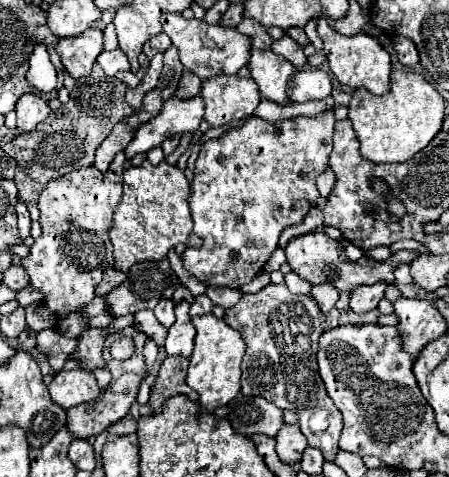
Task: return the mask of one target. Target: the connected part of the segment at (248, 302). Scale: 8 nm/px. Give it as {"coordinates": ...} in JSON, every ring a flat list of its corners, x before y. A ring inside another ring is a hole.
{"coordinates":[[268,284,256,294,244,294,240,302,226,310,226,322,238,330,246,342,242,360,242,392,262,396,278,408,296,412,308,444,318,448,326,460,338,452,342,414,330,400,318,374,318,340,326,330,326,320,310,296,292,294,286,284]]}

